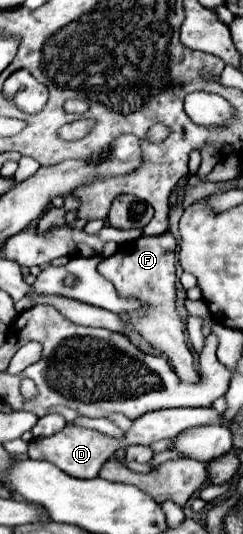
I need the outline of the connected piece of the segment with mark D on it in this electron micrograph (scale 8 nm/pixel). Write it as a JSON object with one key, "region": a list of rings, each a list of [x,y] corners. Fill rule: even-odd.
{"region":[[[65,426],[61,432],[47,436],[47,438],[35,438],[29,442],[29,458],[47,460],[61,468],[65,474],[73,478],[95,478],[105,462],[105,458],[111,458],[121,446],[119,440],[109,438],[97,430],[81,428],[81,426]]]}

